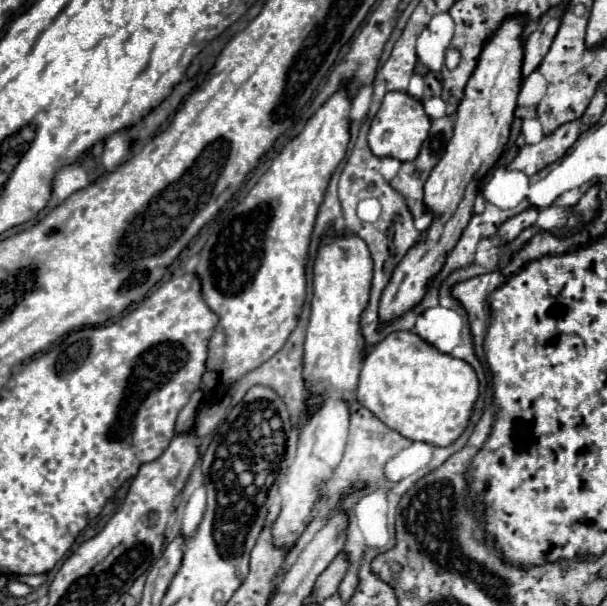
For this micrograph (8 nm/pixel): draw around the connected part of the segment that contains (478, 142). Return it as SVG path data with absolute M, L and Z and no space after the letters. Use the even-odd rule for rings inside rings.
M514 16L504 20L504 26L486 42L480 62L466 84L464 98L456 112L454 136L446 146L444 156L430 172L424 184L424 206L434 214L432 224L426 228L424 236L408 250L402 262L394 268L388 286L382 292L378 318L380 328L388 322L404 316L412 310L428 292L432 278L442 270L448 252L460 240L464 228L472 218L474 198L478 194L480 182L498 162L500 154L510 136L510 126L514 120L516 98L520 92L520 54L522 54L522 30L524 18Z

